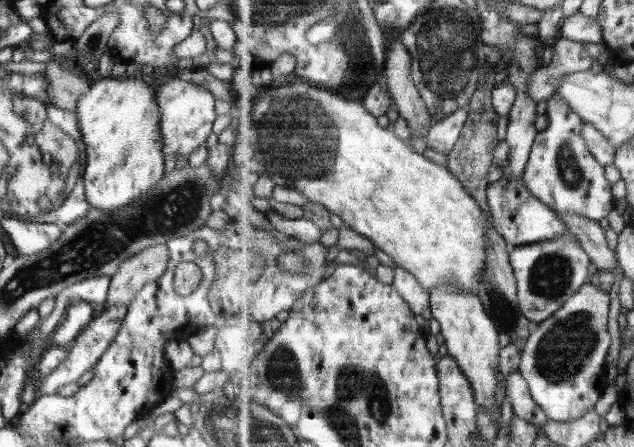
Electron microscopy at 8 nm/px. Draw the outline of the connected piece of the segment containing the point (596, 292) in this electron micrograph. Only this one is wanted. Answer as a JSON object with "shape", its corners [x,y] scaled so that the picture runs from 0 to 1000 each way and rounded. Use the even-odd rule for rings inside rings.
{"shape":[[[937,631],[924,635],[890,689],[838,749],[825,783],[822,832],[833,846],[842,888],[880,942],[902,942],[935,919],[959,866],[956,817],[968,754],[962,745],[965,660]]]}

